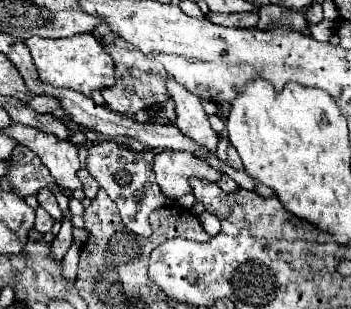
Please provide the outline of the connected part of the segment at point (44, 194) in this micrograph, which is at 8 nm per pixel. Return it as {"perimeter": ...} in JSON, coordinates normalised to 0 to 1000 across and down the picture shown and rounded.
{"perimeter":[[[123,608],[123,615],[105,628],[105,647],[111,647],[111,667],[117,667],[123,680],[134,680],[157,712],[174,712],[174,680],[168,680],[162,647],[157,647],[157,634],[145,628],[140,608]]]}

